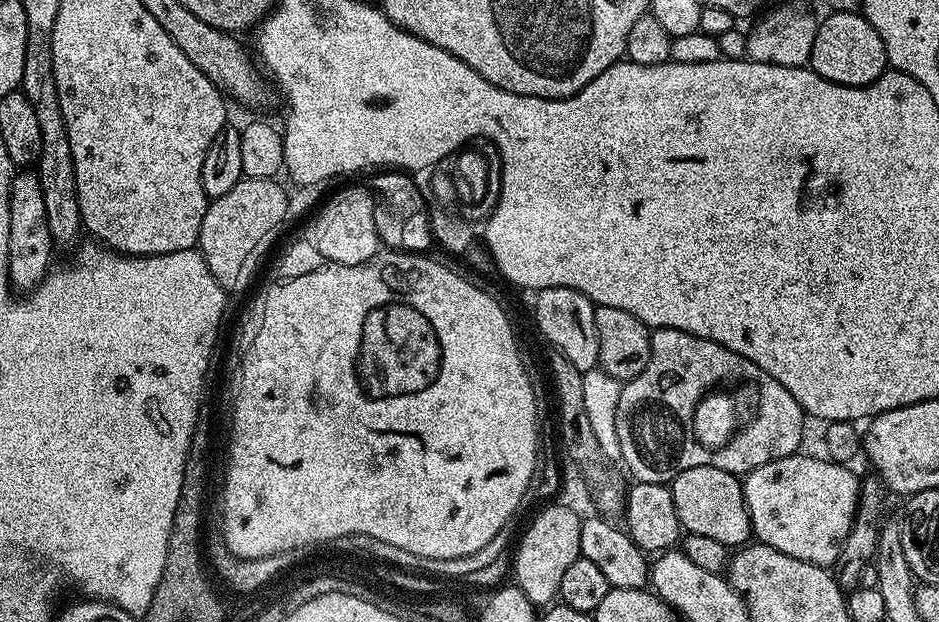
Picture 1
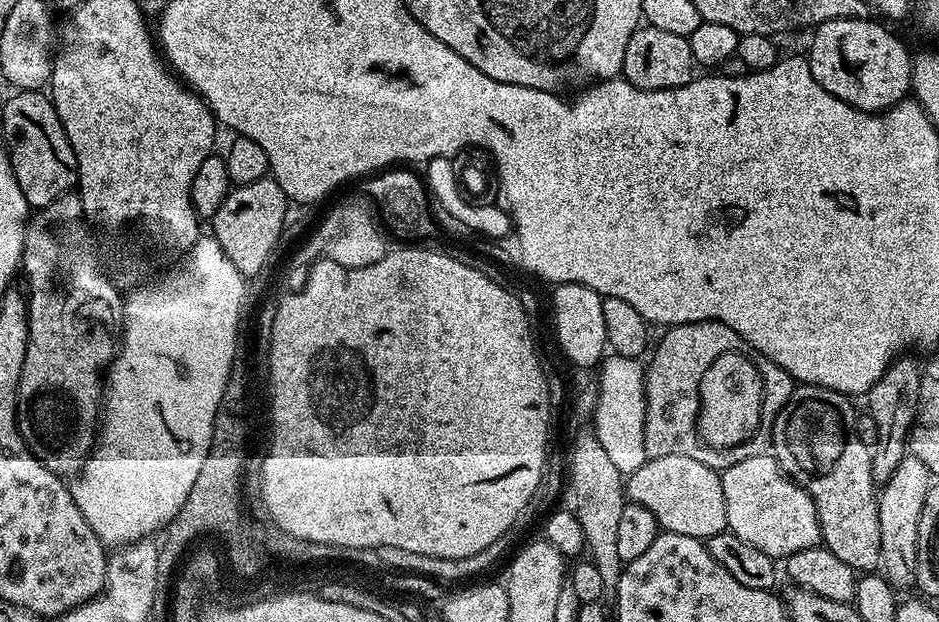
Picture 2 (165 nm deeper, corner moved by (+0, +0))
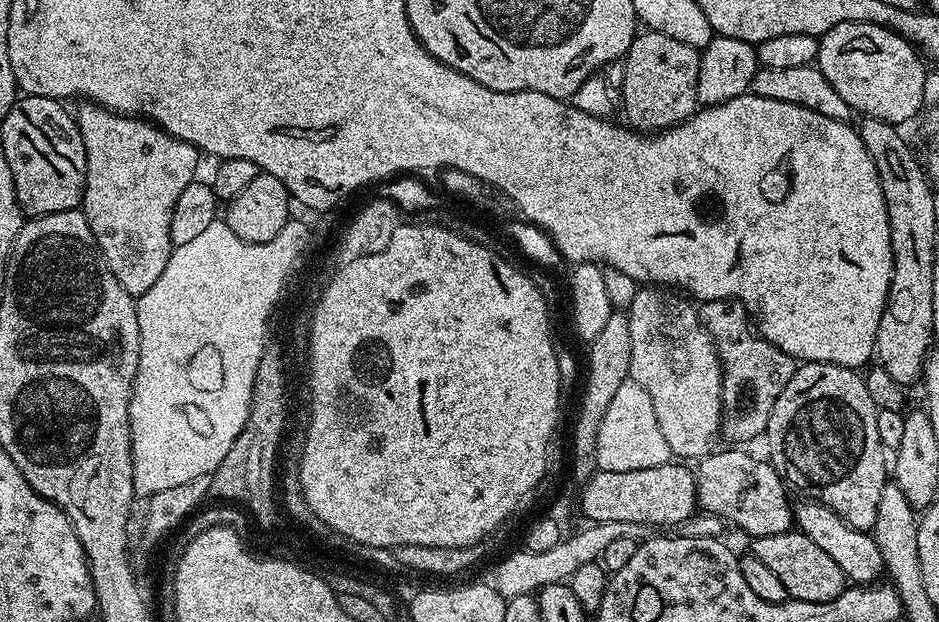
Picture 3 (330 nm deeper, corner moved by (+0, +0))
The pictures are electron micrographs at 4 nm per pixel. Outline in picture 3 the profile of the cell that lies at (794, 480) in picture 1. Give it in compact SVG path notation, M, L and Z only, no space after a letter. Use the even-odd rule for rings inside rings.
M728 446L725 452L713 451L695 465L696 501L699 507L725 521L733 520L752 538L789 531L794 524L794 504L788 501L789 489L782 477L767 459L759 460L736 448L739 447Z

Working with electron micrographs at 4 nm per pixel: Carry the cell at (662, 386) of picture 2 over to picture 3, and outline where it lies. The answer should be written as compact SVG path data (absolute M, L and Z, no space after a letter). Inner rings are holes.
M705 300L699 305L698 311L702 326L710 334L716 344L716 352L720 355L725 389L753 388L756 391L756 420L748 412L740 412L737 416L729 415L722 424L723 439L728 439L728 442L752 440L756 436L756 424L760 430L767 429L770 410L774 410L778 394L786 390L786 382L794 378L798 361L764 339L754 327L750 314L737 300Z

